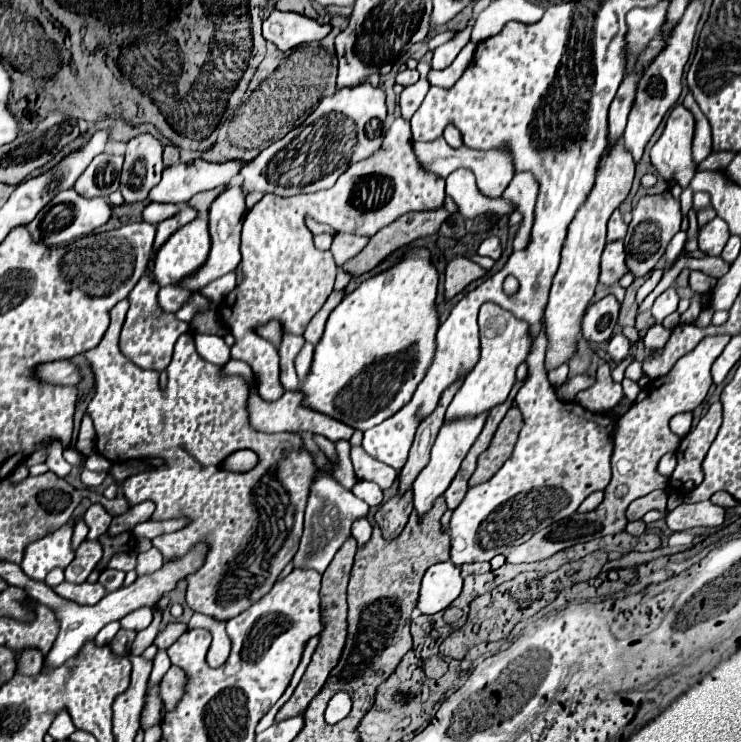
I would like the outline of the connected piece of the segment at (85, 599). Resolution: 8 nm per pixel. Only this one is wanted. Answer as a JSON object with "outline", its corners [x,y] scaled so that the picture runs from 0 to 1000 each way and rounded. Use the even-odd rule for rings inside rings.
{"outline":[[[84,784],[78,790],[73,790],[73,798],[84,806],[92,806],[97,811],[105,814],[130,814],[144,801],[142,792],[132,784],[111,787],[99,787],[93,784]]]}

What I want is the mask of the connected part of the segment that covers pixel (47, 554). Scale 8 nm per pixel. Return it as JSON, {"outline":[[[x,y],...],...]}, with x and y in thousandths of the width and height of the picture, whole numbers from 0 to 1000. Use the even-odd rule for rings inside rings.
{"outline":[[[92,701],[84,712],[38,733],[30,752],[30,768],[46,779],[59,782],[70,765],[89,765],[100,755],[97,741],[100,701]]]}

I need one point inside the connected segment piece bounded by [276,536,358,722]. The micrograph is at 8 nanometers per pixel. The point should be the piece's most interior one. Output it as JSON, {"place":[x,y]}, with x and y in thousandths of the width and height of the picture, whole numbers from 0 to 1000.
{"place":[452,780]}

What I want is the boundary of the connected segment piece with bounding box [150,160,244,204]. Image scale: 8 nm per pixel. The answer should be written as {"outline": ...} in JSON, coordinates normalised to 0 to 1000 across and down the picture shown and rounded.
{"outline":[[[262,216],[256,221],[238,221],[221,229],[216,248],[208,251],[208,256],[202,259],[202,270],[235,272],[235,275],[254,272],[267,259],[308,248],[310,240],[318,237],[327,224],[329,218],[316,216],[302,221],[286,221],[275,216]]]}

